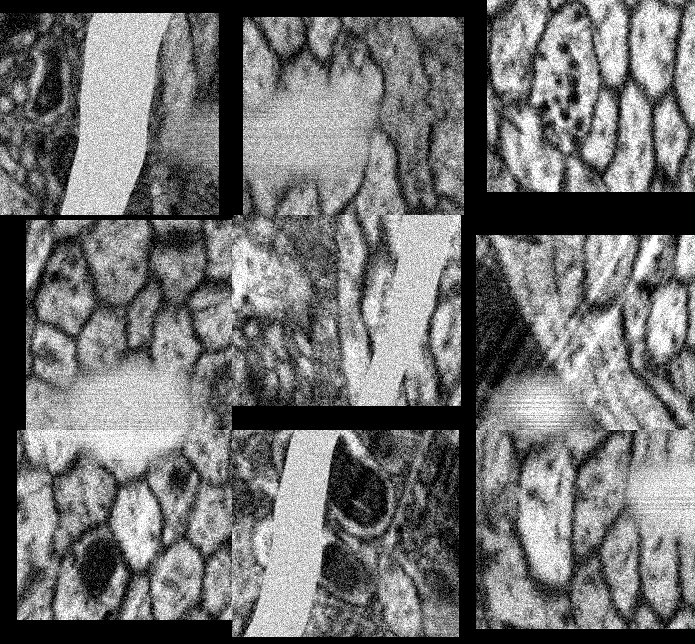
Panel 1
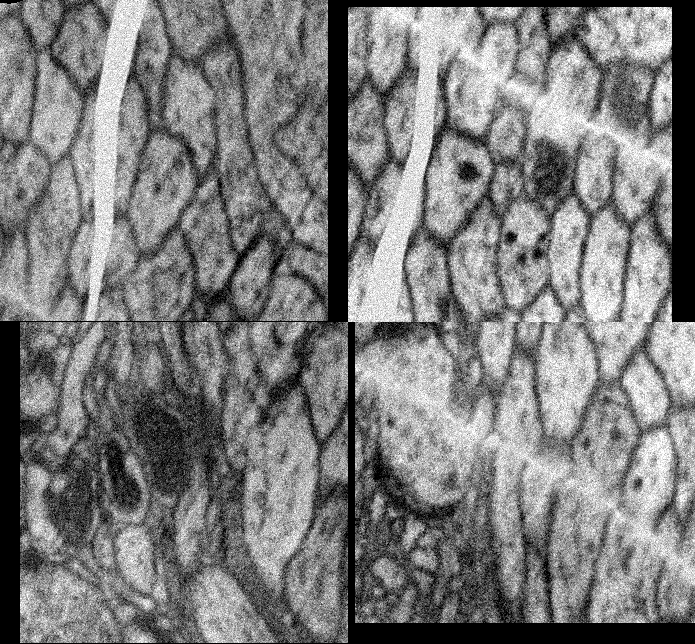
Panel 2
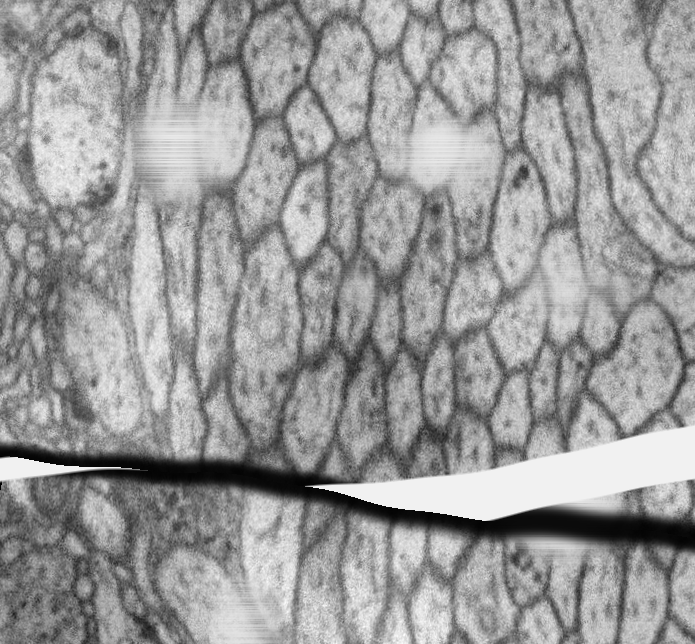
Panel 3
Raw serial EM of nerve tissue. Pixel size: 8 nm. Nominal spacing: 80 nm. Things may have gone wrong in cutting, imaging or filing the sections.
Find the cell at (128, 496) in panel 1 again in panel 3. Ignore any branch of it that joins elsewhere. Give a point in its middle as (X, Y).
(306, 223)

